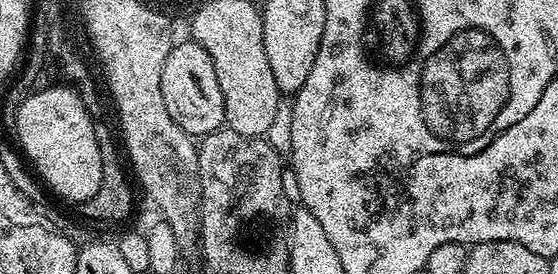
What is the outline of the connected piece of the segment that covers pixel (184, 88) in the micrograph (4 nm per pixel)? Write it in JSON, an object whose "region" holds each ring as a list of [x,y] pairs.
{"region":[[[195,41],[187,42],[177,42],[166,57],[166,65],[162,65],[162,101],[166,101],[166,113],[170,113],[185,136],[203,137],[225,126],[222,85],[218,85],[210,53]]]}

